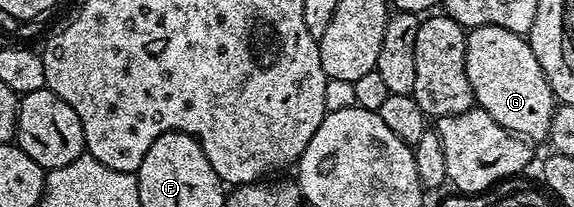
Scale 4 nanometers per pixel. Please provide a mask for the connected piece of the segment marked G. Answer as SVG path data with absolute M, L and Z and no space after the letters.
M474 26L467 31L467 35L466 76L470 80L475 105L490 112L490 116L494 116L494 120L498 120L498 124L502 124L502 128L506 128L511 134L527 136L529 139L547 139L551 132L552 118L558 107L558 99L542 72L542 64L534 60L534 52L527 37L497 26Z

